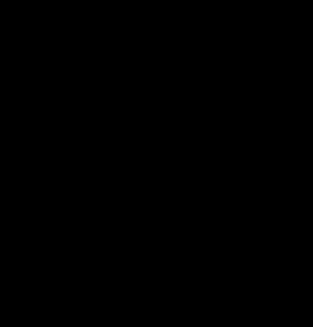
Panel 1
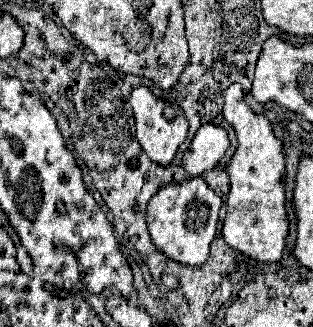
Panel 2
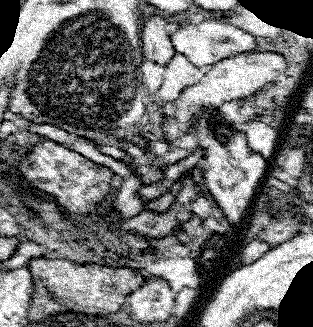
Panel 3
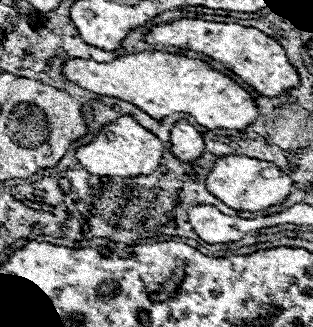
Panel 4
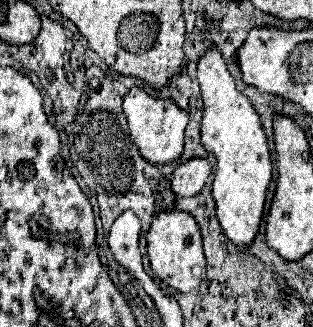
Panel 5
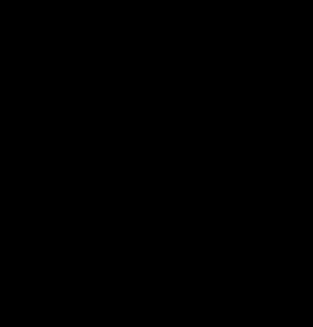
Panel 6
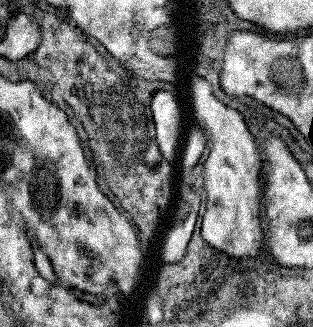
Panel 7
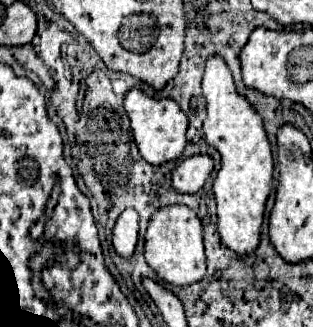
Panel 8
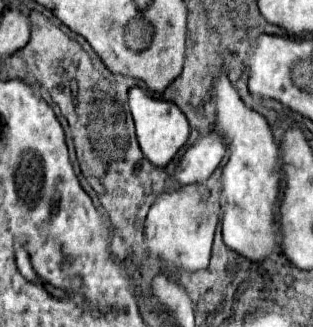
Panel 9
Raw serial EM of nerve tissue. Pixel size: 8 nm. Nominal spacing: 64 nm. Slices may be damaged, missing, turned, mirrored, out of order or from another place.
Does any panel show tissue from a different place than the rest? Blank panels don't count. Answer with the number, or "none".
3

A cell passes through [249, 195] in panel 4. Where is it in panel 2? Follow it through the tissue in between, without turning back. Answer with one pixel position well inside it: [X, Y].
[183, 218]

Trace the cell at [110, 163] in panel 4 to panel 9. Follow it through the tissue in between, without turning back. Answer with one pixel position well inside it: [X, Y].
[161, 128]

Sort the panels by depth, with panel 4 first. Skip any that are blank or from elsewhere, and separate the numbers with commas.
4, 5, 8, 9, 7, 2

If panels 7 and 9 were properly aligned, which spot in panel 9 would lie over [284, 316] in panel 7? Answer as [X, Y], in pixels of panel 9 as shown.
[302, 319]

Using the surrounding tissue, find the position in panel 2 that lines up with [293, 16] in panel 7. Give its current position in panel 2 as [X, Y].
[311, 19]

